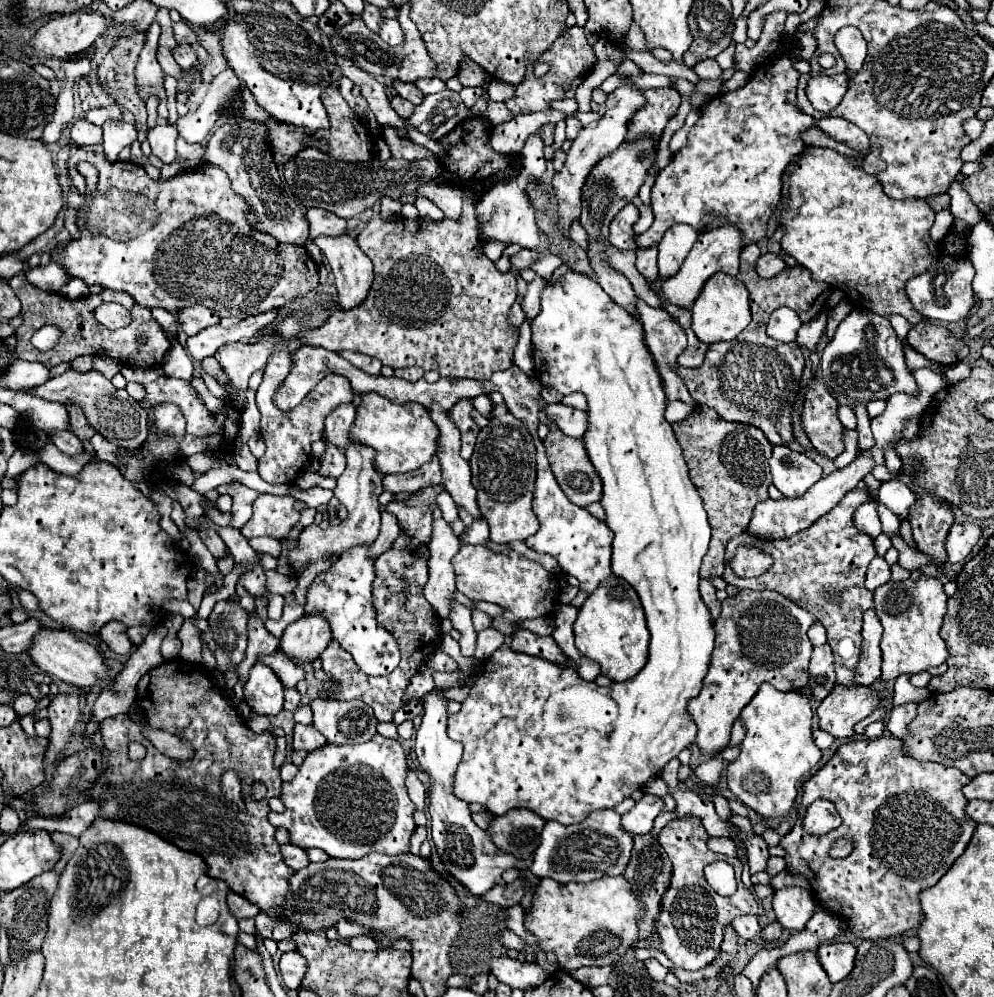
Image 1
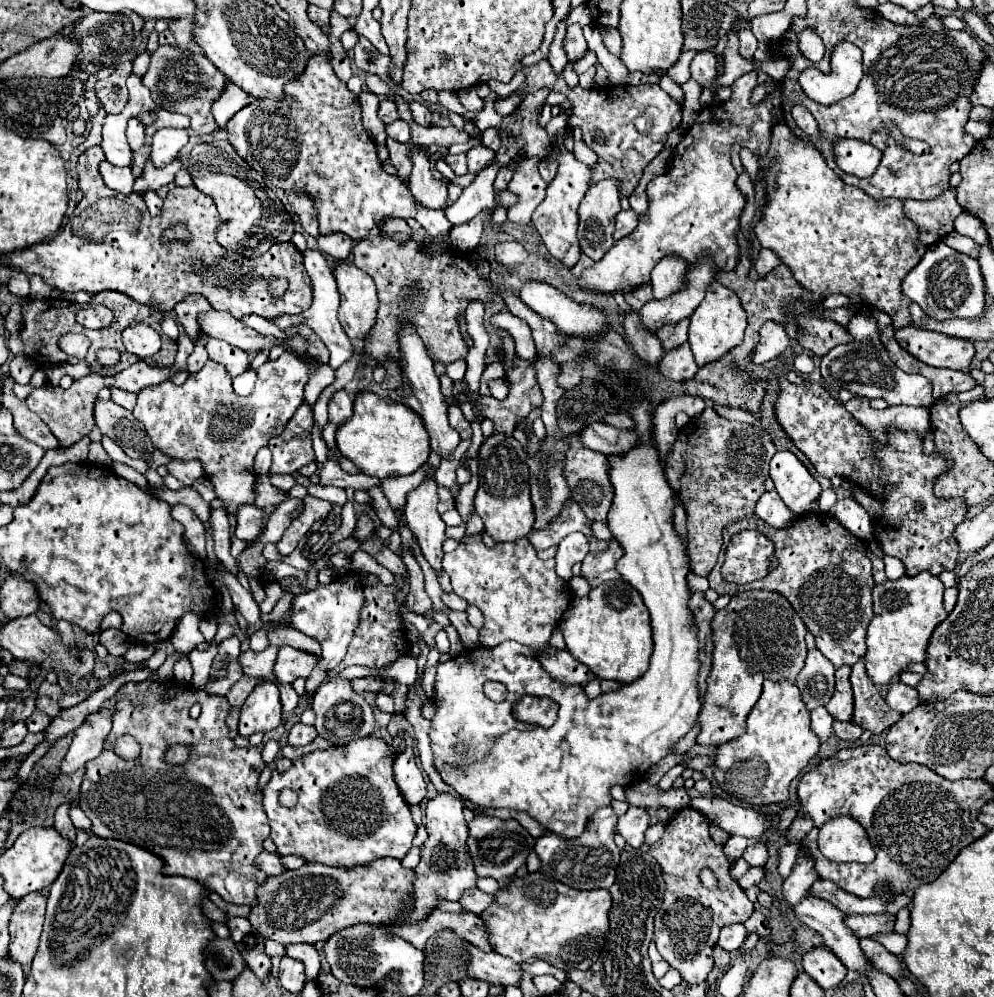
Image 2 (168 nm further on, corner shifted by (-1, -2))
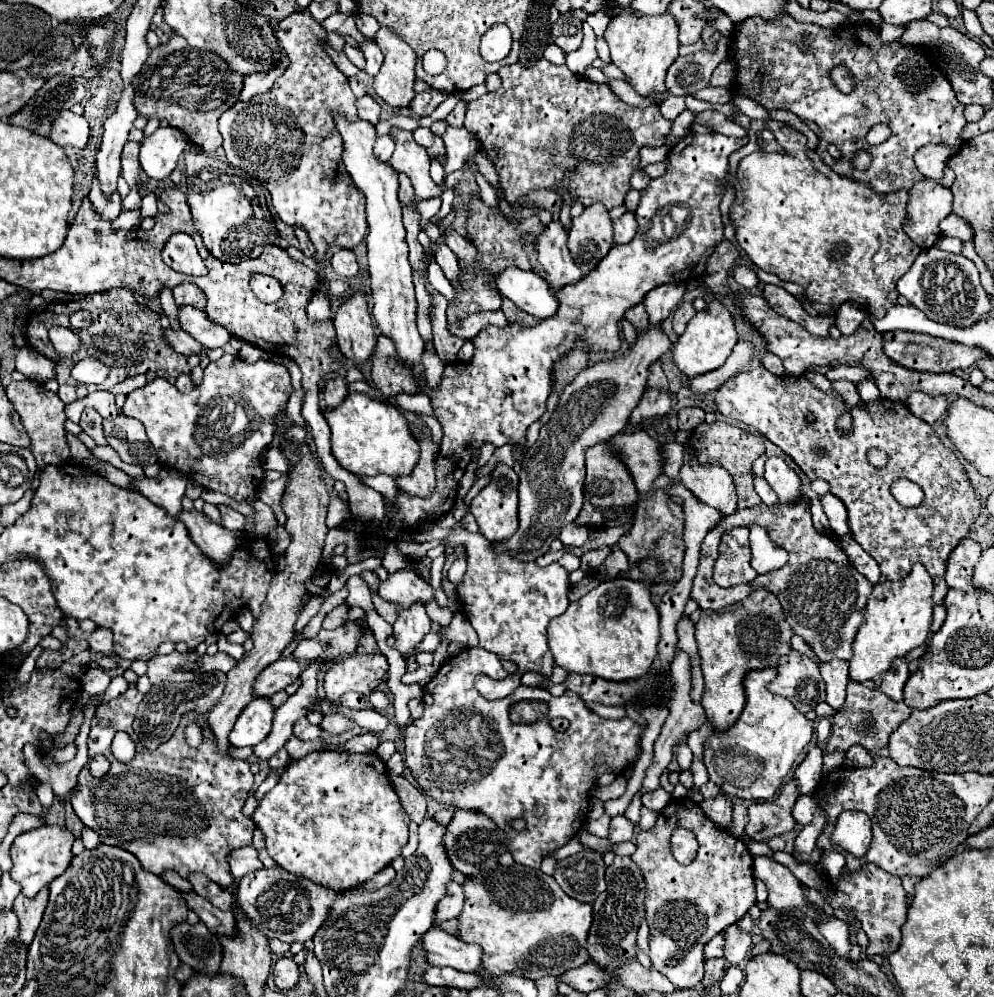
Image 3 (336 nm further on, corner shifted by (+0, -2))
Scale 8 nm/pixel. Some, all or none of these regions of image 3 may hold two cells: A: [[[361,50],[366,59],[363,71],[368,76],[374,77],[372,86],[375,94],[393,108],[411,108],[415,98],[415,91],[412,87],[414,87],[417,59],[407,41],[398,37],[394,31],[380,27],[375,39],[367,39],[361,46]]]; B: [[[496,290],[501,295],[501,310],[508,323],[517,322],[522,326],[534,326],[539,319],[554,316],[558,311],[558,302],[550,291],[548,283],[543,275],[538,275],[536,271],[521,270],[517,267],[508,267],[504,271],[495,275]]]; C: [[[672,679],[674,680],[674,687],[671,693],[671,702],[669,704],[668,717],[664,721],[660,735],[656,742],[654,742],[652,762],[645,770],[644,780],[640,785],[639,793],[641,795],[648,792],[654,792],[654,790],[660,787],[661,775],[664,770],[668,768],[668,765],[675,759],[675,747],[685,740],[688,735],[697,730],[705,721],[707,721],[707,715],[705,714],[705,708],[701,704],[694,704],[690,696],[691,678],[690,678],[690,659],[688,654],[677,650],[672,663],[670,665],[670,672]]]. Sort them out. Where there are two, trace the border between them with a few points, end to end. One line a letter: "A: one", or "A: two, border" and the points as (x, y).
A: two, border (375, 39), (375, 43), (383, 56), (381, 66), (375, 77)
B: two, border (502, 298), (510, 299), (523, 311), (538, 319)
C: one

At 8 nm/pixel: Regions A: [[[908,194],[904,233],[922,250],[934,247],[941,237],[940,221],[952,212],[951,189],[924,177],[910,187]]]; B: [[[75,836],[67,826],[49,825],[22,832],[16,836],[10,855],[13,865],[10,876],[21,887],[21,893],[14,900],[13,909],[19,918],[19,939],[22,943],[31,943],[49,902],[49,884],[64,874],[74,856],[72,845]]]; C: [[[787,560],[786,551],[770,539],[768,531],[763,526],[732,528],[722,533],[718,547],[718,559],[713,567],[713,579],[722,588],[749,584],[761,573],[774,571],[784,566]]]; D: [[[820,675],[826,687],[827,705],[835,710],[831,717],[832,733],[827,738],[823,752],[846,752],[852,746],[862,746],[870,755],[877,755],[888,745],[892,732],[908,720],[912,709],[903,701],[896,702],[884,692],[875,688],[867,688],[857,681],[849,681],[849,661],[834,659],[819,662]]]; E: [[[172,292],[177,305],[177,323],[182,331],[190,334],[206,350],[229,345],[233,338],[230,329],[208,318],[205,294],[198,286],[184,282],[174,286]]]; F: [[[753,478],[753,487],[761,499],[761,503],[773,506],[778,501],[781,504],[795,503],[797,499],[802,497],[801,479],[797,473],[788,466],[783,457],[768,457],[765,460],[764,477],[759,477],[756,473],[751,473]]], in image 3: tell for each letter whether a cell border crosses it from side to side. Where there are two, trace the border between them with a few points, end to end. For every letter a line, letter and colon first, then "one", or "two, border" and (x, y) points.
A: one
B: two, border (48, 887), (44, 886), (32, 897), (21, 894)
C: two, border (747, 527), (750, 564), (759, 574)
D: two, border (849, 681), (846, 686), (844, 701), (835, 711)
E: two, border (177, 307), (188, 304), (204, 311)
F: two, border (763, 477), (772, 489), (779, 500)

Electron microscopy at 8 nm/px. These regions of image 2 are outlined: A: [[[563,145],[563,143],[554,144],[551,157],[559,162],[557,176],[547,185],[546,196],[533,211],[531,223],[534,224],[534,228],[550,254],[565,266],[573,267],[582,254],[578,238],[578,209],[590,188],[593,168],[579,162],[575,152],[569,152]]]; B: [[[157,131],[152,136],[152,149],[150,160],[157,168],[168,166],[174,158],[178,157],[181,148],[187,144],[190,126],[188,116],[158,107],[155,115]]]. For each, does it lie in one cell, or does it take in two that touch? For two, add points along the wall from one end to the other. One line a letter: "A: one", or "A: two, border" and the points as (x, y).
A: one
B: two, border (158, 129), (163, 126), (185, 129)

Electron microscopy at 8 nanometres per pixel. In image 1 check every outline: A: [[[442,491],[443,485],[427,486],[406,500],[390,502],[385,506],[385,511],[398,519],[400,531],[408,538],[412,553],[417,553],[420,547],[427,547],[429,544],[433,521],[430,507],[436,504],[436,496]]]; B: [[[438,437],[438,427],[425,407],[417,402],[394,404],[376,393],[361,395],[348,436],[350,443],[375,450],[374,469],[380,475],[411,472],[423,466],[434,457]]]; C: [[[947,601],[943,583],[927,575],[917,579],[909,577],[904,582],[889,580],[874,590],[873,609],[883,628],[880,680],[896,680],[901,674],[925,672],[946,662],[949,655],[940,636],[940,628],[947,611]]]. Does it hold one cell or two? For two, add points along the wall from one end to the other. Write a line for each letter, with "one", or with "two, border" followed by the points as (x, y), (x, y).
A: one
B: one
C: one

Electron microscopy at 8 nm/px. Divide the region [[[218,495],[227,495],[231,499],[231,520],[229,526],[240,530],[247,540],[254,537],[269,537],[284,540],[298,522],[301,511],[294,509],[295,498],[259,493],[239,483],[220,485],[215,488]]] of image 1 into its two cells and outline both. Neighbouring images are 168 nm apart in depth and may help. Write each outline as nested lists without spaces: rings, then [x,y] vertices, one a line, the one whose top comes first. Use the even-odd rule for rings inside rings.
[[[239,483],[220,485],[215,488],[218,495],[227,495],[231,499],[231,520],[229,526],[240,530],[250,520],[252,504],[258,498],[259,492],[251,490]]]
[[[259,493],[252,504],[250,520],[240,529],[247,540],[254,537],[269,537],[284,540],[298,522],[301,511],[294,509],[295,498]]]

